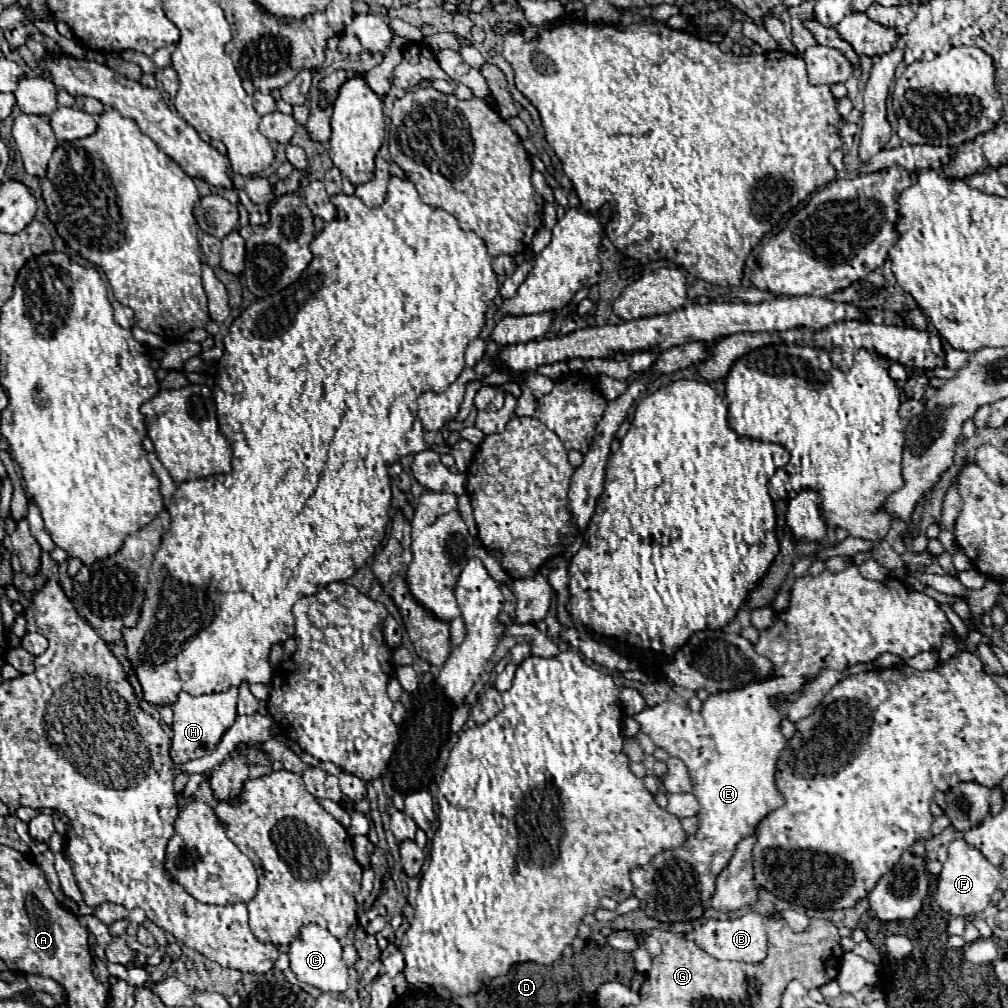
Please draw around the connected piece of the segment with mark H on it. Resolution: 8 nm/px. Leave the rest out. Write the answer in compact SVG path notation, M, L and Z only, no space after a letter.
M231 687L223 693L209 693L209 695L199 695L199 697L181 691L177 703L173 703L175 719L173 719L171 759L175 763L187 763L191 759L199 759L199 757L209 755L215 749L215 745L221 741L223 733L235 723L237 701L239 701L237 687Z

